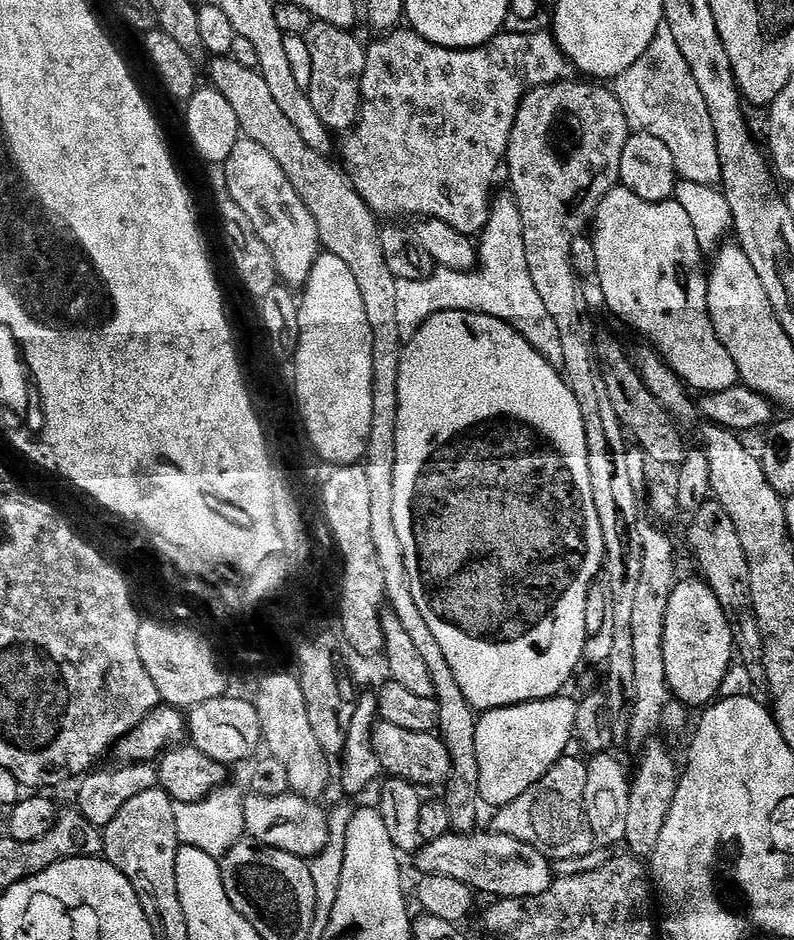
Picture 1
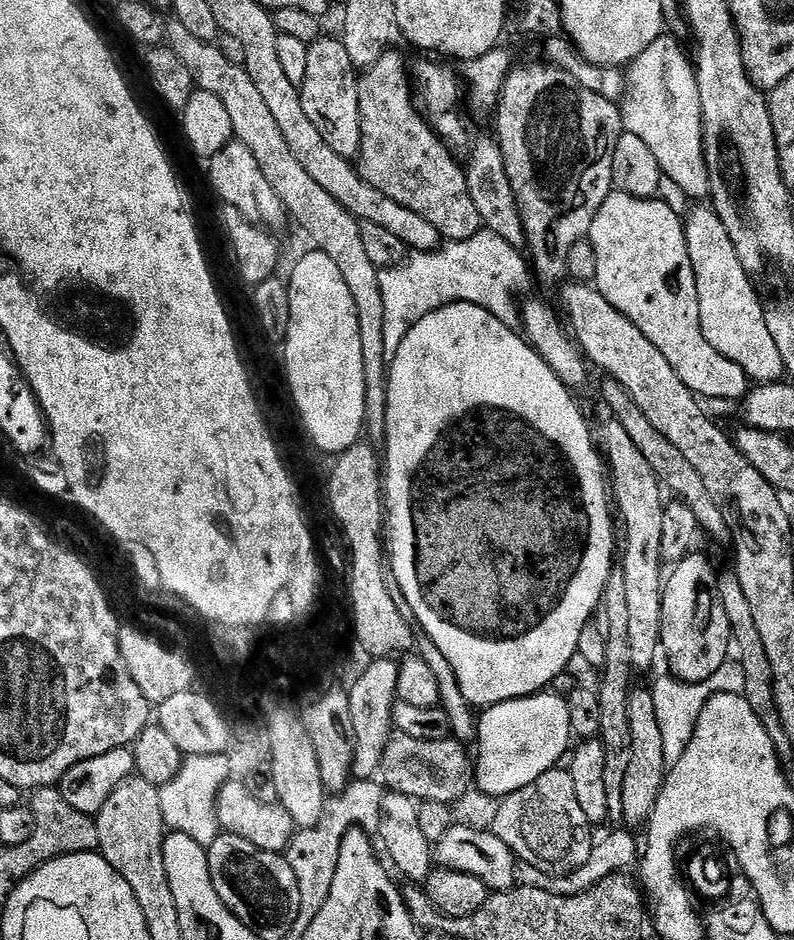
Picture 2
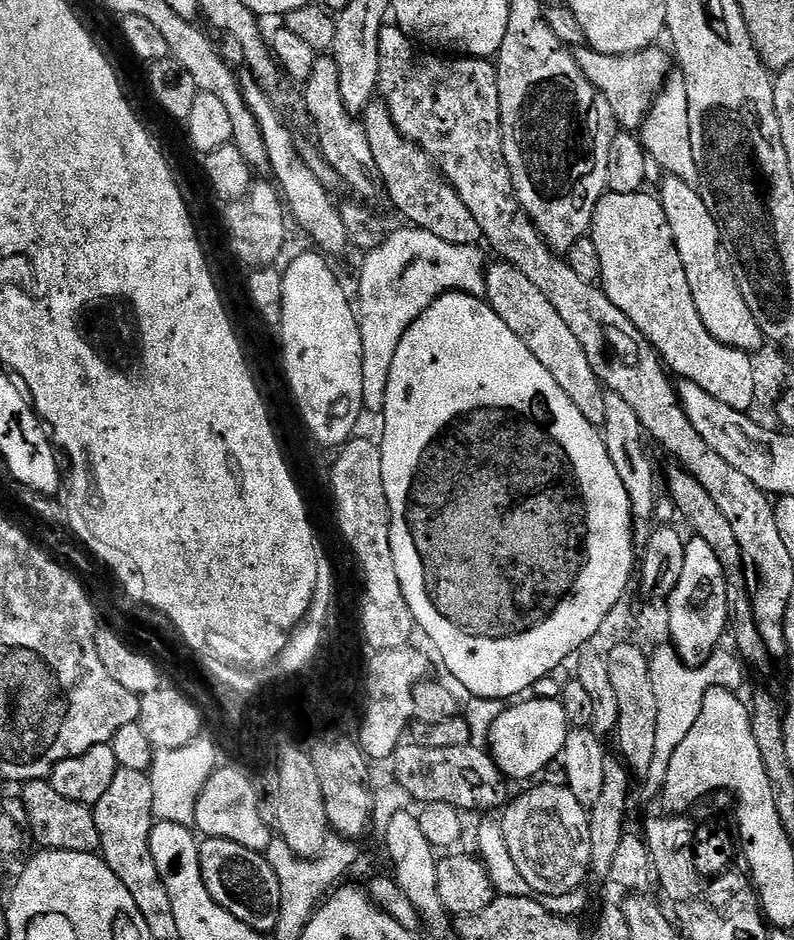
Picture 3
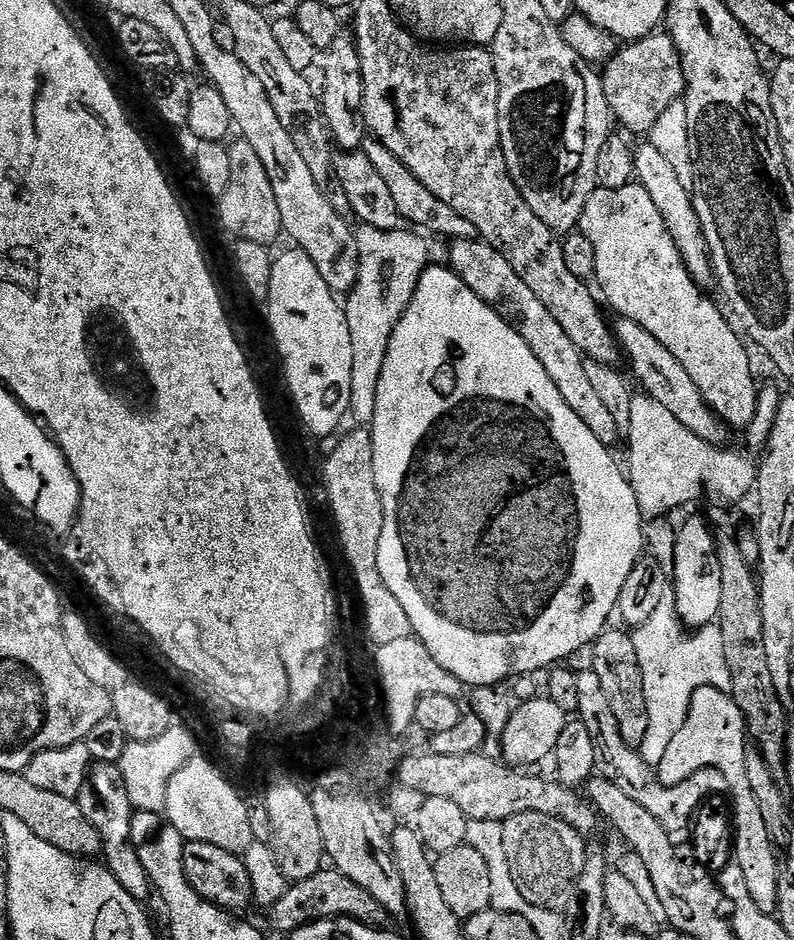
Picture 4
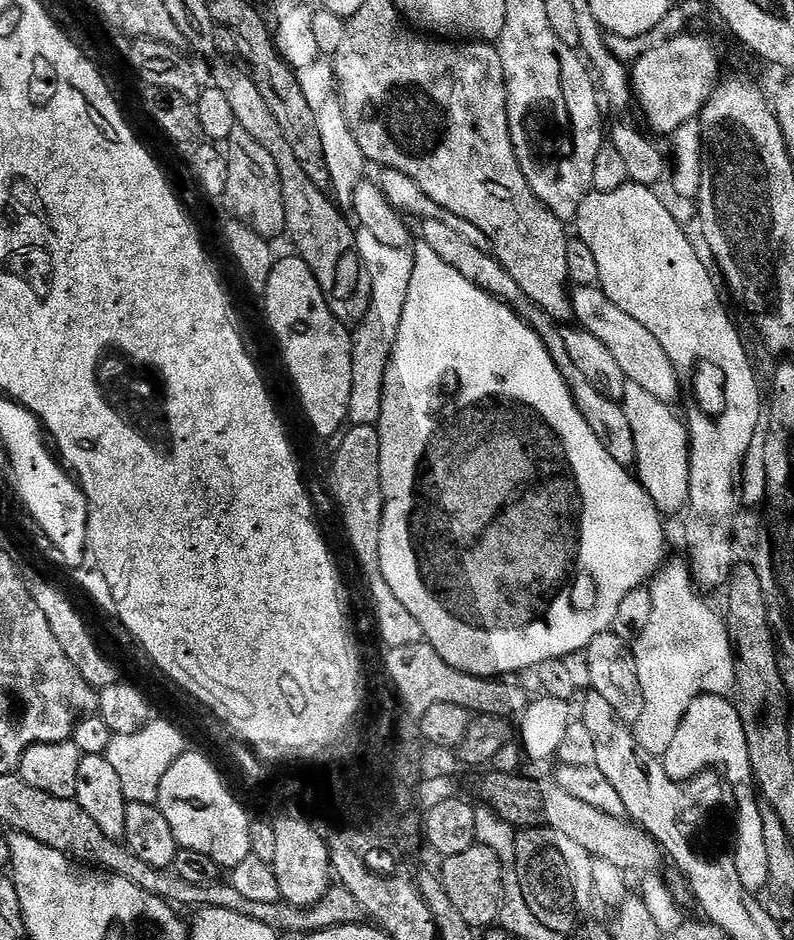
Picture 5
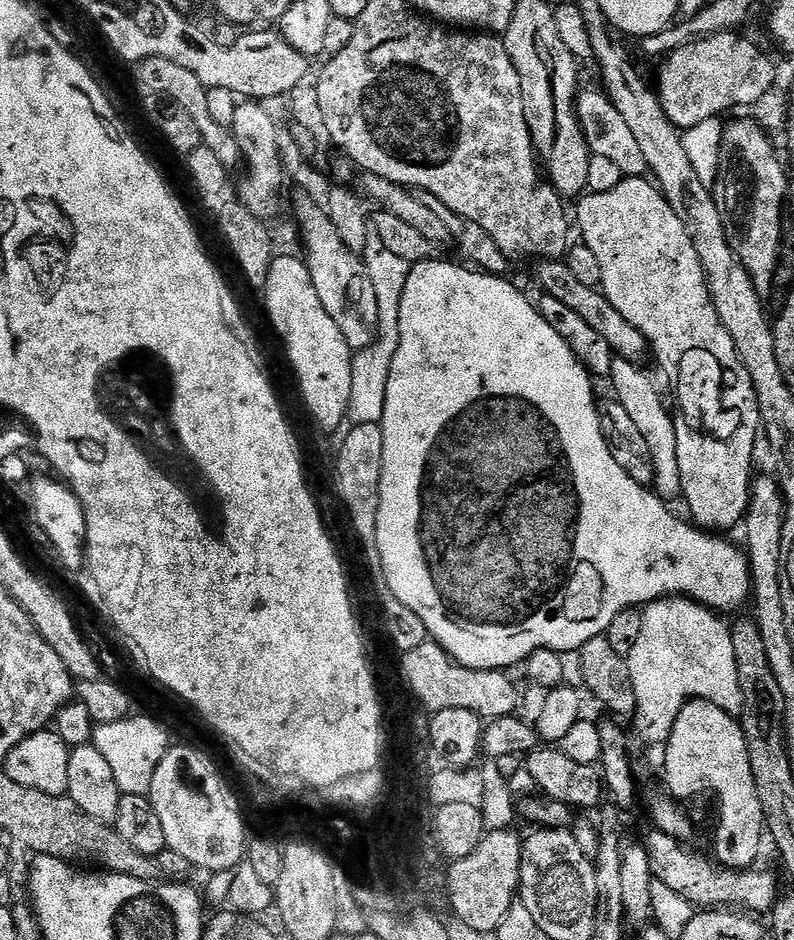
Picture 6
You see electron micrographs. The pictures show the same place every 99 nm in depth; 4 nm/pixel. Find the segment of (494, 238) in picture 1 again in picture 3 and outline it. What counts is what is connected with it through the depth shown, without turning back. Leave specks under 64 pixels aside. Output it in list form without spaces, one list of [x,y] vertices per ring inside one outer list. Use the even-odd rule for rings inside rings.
[[[403,226],[393,233],[390,232],[385,239],[375,249],[367,251],[362,268],[360,270],[360,304],[358,300],[358,319],[360,321],[360,333],[362,334],[362,398],[365,411],[370,414],[381,415],[384,411],[384,403],[386,402],[386,385],[389,381],[390,366],[394,362],[394,354],[398,354],[398,342],[406,334],[409,326],[418,319],[428,309],[433,302],[445,292],[465,292],[467,296],[484,296],[484,270],[486,267],[486,259],[479,251],[481,250],[474,244],[460,244],[445,242],[442,238],[438,238],[436,234],[430,231],[422,230],[415,226]]]

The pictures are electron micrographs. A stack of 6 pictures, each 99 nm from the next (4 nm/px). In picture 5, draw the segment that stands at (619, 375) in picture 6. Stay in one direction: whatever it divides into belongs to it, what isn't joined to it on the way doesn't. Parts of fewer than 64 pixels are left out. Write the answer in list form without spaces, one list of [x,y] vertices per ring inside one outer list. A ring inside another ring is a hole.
[[[625,383],[620,403],[629,419],[630,430],[634,433],[634,470],[637,479],[661,515],[681,513],[687,507],[689,498],[691,437],[685,423],[678,420],[669,405],[647,393],[638,383]]]

